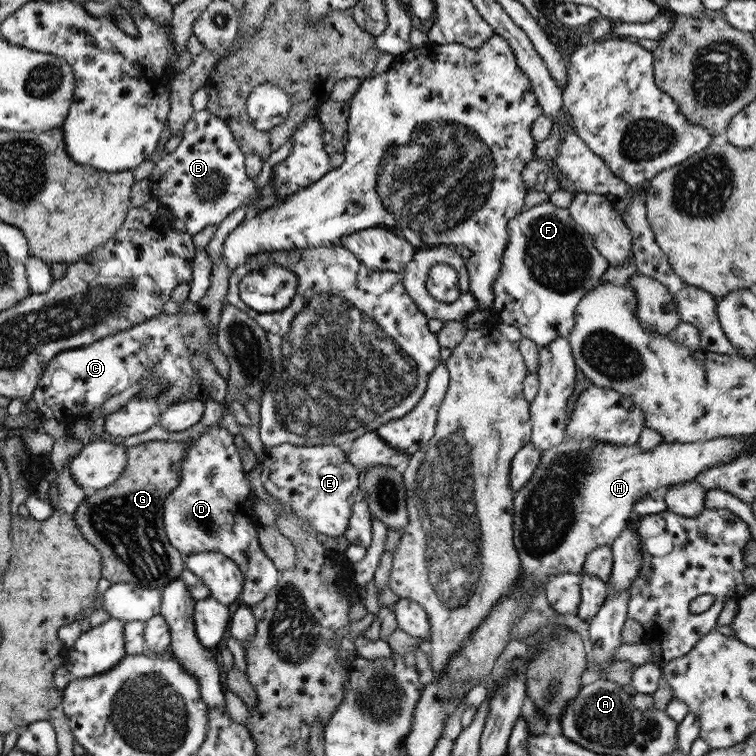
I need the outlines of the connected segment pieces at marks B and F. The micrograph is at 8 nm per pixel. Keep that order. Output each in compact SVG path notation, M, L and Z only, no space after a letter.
M203 109L198 112L193 111L190 120L186 122L183 128L182 141L174 151L164 152L162 158L160 158L156 166L154 166L152 169L152 173L150 173L148 179L151 186L151 192L157 202L172 211L178 220L182 220L182 222L184 222L184 226L186 226L186 233L188 235L194 236L197 232L204 230L206 226L219 226L222 220L224 220L224 218L226 218L231 212L234 212L238 206L248 206L248 216L256 214L254 213L254 208L258 208L258 206L260 206L260 189L256 189L256 178L250 179L246 175L246 169L244 168L245 154L240 150L238 143L234 138L234 134L232 134L232 130L230 130L230 126L226 125L226 122L224 122L222 118L218 118L218 116L212 116L208 110Z
M550 201L521 211L508 221L508 243L502 261L500 273L492 283L492 308L498 312L502 322L515 326L521 336L528 336L537 346L546 346L556 338L567 338L574 326L574 316L578 303L590 290L600 284L600 277L610 266L596 246L594 238L581 226L578 226L566 208L560 208Z

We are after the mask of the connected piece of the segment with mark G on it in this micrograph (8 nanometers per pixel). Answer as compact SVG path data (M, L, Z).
M190 440L184 442L142 442L128 450L128 462L124 472L116 482L104 489L86 494L76 512L74 522L84 538L94 545L102 559L101 578L111 583L130 583L143 589L163 589L170 581L178 579L185 569L184 555L174 548L166 536L163 525L163 509L166 498L180 483L182 458L190 446Z

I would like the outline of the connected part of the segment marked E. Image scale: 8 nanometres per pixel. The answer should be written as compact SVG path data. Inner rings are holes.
M290 443L266 447L264 450L261 480L268 494L282 505L287 505L314 530L326 536L340 536L346 531L352 513L352 506L363 499L360 492L360 470L356 468L347 454L332 443L322 446L298 446Z

